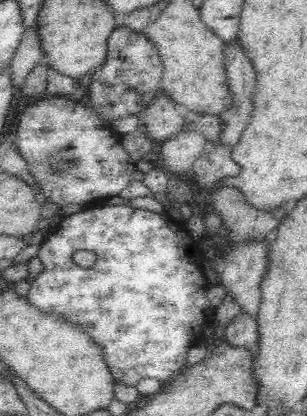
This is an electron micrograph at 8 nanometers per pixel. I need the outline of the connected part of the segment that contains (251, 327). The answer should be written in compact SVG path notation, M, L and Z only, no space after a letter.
M241 311L226 326L223 340L229 345L237 347L247 347L255 356L259 354L259 331L257 331L257 314L245 313Z

